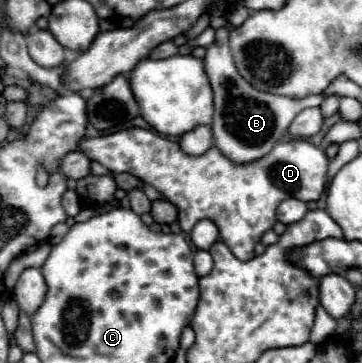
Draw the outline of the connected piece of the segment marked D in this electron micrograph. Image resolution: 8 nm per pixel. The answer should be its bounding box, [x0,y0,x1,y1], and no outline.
[79,128,329,260]

